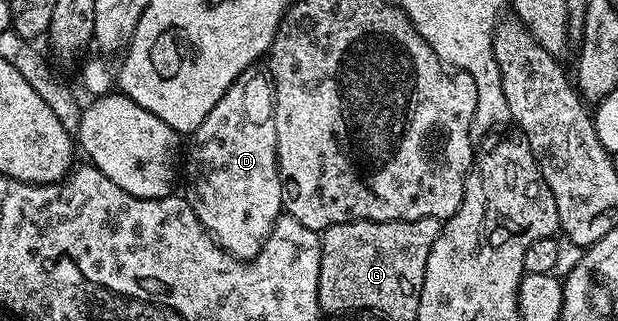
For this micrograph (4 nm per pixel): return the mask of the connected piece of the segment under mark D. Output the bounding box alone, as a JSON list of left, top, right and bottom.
[182,67,284,263]

